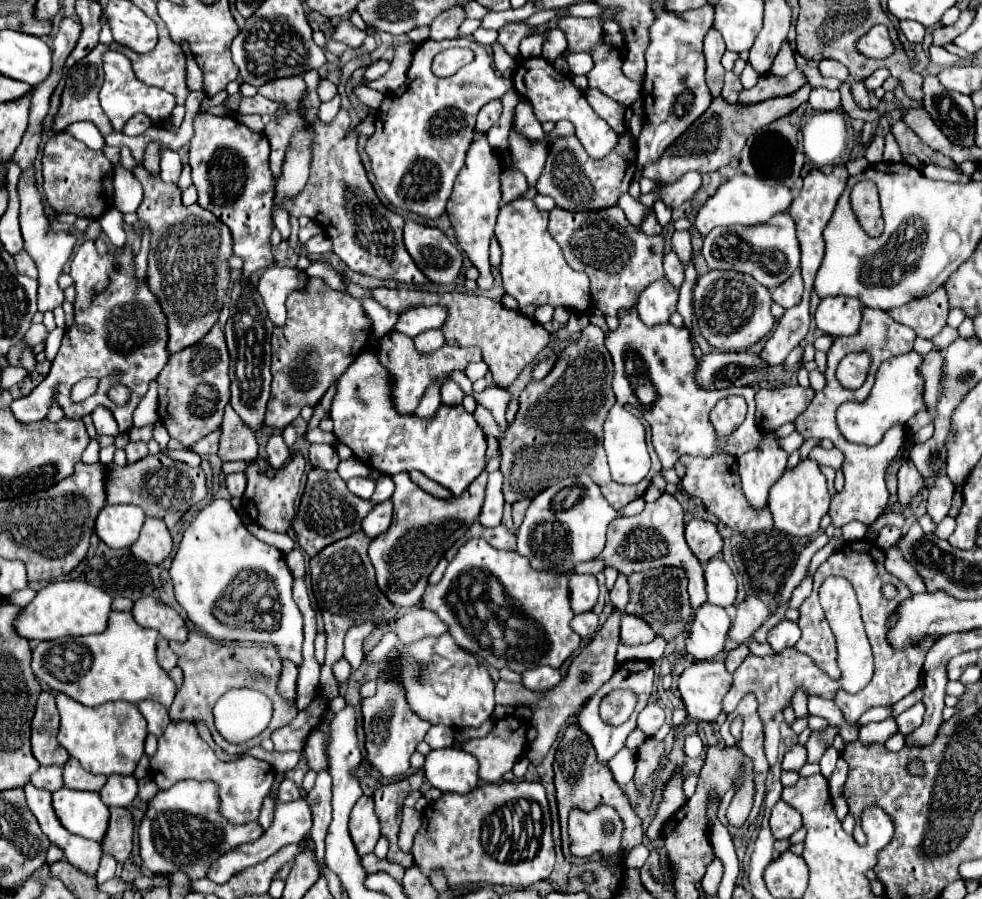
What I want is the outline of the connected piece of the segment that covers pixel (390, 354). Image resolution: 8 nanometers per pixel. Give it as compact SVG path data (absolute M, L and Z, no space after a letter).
M396 334L396 336L384 336L380 340L378 358L380 358L382 366L386 366L392 372L392 376L394 376L394 404L396 404L398 412L412 414L416 410L416 406L418 406L418 402L420 402L426 386L434 378L444 378L452 370L464 370L464 366L468 362L480 362L482 360L482 352L478 352L478 348L474 348L474 346L454 348L454 346L444 344L434 354L420 354L416 350L416 346L414 346L414 342L412 342L410 336Z

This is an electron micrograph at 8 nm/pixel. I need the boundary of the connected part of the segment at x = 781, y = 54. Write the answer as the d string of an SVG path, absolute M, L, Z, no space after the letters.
M785 40L774 59L774 64L772 64L772 74L776 76L786 76L788 72L792 72L797 67L794 52L790 48L790 43Z

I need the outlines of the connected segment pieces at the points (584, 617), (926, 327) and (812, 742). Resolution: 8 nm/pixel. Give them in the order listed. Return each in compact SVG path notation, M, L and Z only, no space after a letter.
M584 612L584 614L574 616L572 630L580 634L584 640L588 640L588 636L594 636L594 632L598 630L598 616L594 612Z
M942 286L934 294L920 298L920 300L912 300L900 308L890 310L888 314L896 322L914 328L918 338L932 340L946 326L948 312L950 312L948 296L946 296L946 290Z
M826 726L822 730L814 730L806 742L806 750L808 750L808 762L820 762L820 758L824 756L826 748L832 746L834 738L838 736L838 728L834 726Z

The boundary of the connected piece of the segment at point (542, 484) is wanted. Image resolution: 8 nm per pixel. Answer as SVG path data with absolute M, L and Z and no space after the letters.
M588 324L580 332L580 338L560 352L554 370L544 380L532 382L522 390L520 410L500 440L500 472L504 474L502 490L508 504L522 498L532 500L542 490L570 474L588 474L600 486L604 498L614 510L622 510L644 494L652 476L662 470L654 450L650 450L652 470L638 486L622 486L614 482L606 464L602 424L616 402L610 380L612 360L604 348L604 332L602 328Z

